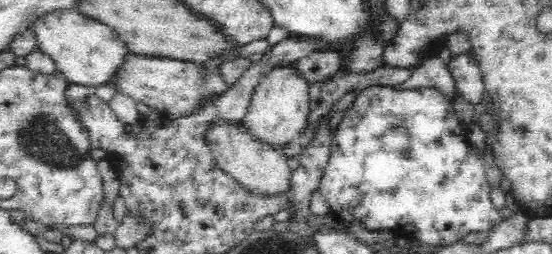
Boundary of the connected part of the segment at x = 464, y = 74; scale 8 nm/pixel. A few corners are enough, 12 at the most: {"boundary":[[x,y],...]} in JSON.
{"boundary":[[471,53],[447,64],[457,92],[468,104],[487,94]]}

